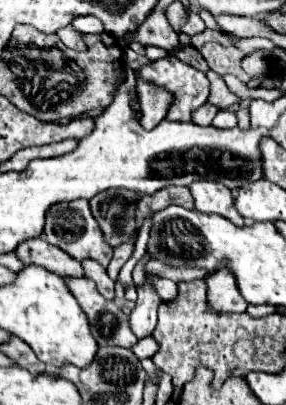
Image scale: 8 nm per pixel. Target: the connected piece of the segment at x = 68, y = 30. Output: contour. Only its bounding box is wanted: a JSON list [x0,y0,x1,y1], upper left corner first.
[58,26,86,48]

